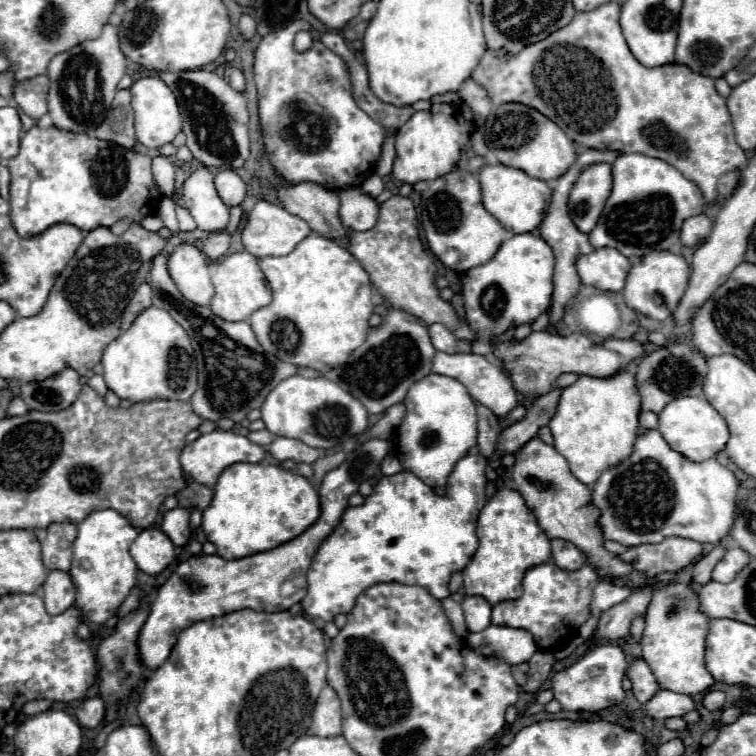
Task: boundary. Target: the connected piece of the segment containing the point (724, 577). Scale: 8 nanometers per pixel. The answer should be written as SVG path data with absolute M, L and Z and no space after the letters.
M730 547L730 549L724 553L722 561L718 561L718 565L714 567L712 579L714 579L714 581L722 581L722 583L732 581L732 579L748 565L748 561L750 561L750 555L748 555L744 549Z

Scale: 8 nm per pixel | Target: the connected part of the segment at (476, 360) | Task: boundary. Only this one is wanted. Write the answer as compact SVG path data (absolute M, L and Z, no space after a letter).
M436 351L432 371L458 379L468 389L468 393L474 397L474 401L492 409L496 413L496 417L508 415L518 405L518 393L516 393L510 377L498 365L494 365L488 357L482 357L476 353L452 353L450 355L450 353Z

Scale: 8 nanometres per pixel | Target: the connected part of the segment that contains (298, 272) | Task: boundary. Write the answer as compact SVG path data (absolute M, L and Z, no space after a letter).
M308 235L304 241L296 245L296 249L290 255L264 257L258 261L258 265L272 289L272 303L252 313L248 323L254 329L258 343L266 349L266 353L276 355L280 361L288 361L298 367L310 367L320 373L344 365L350 353L364 343L368 319L374 309L372 303L374 287L370 283L368 273L356 261L356 257L346 247L338 245L332 239Z

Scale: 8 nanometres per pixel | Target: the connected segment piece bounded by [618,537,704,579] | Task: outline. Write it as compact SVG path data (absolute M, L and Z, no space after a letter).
M666 537L662 543L632 547L618 557L622 561L634 565L634 569L638 569L640 573L644 573L650 579L664 571L684 569L702 551L704 551L702 543L696 543L692 539Z

